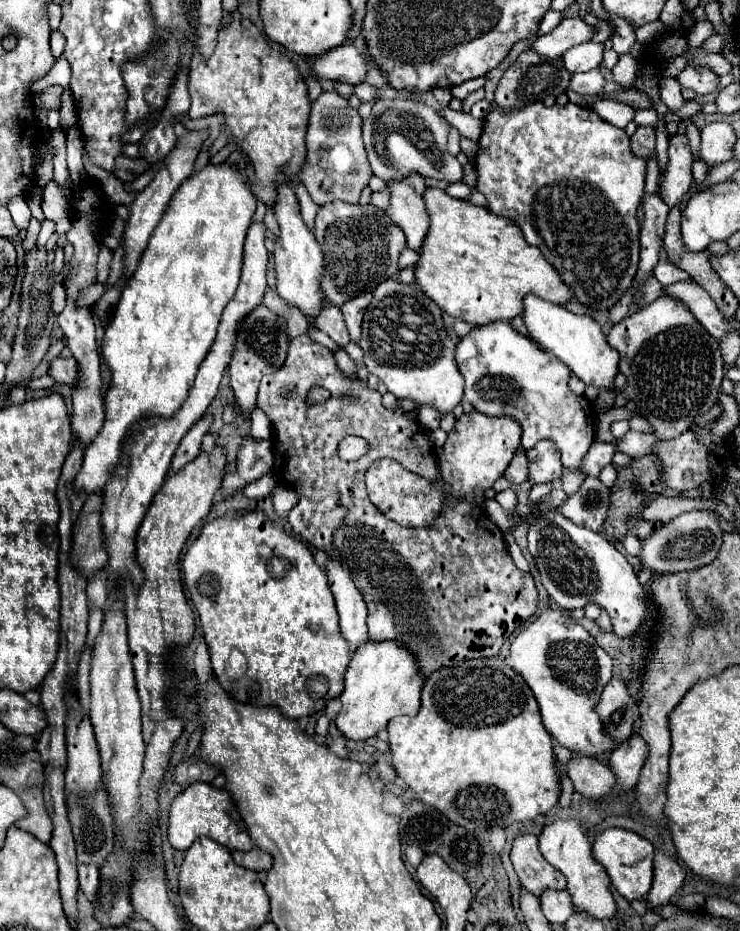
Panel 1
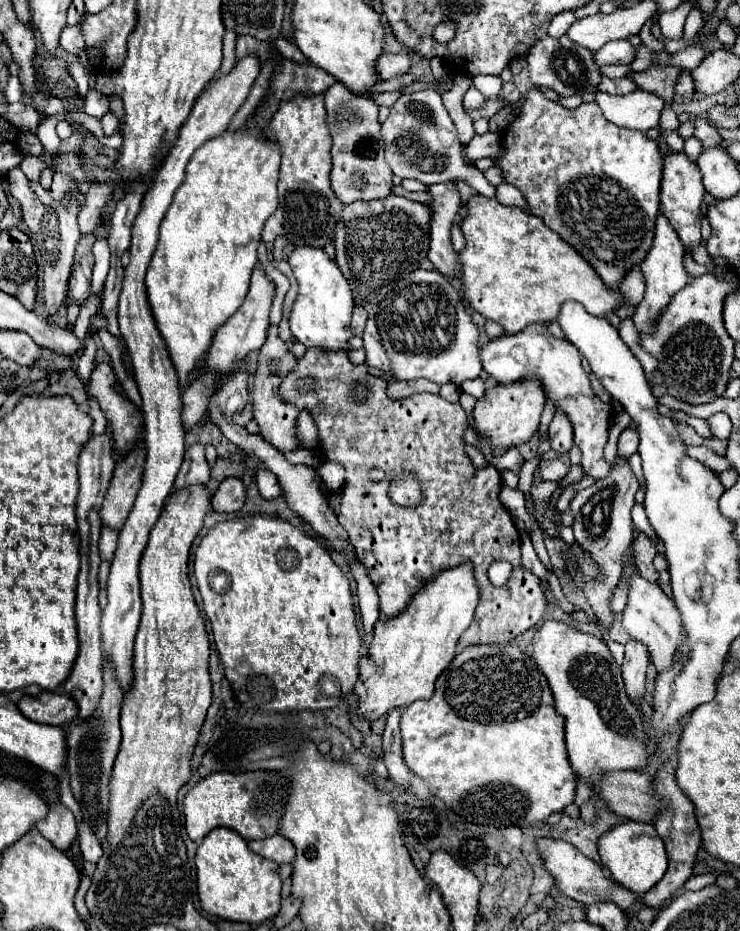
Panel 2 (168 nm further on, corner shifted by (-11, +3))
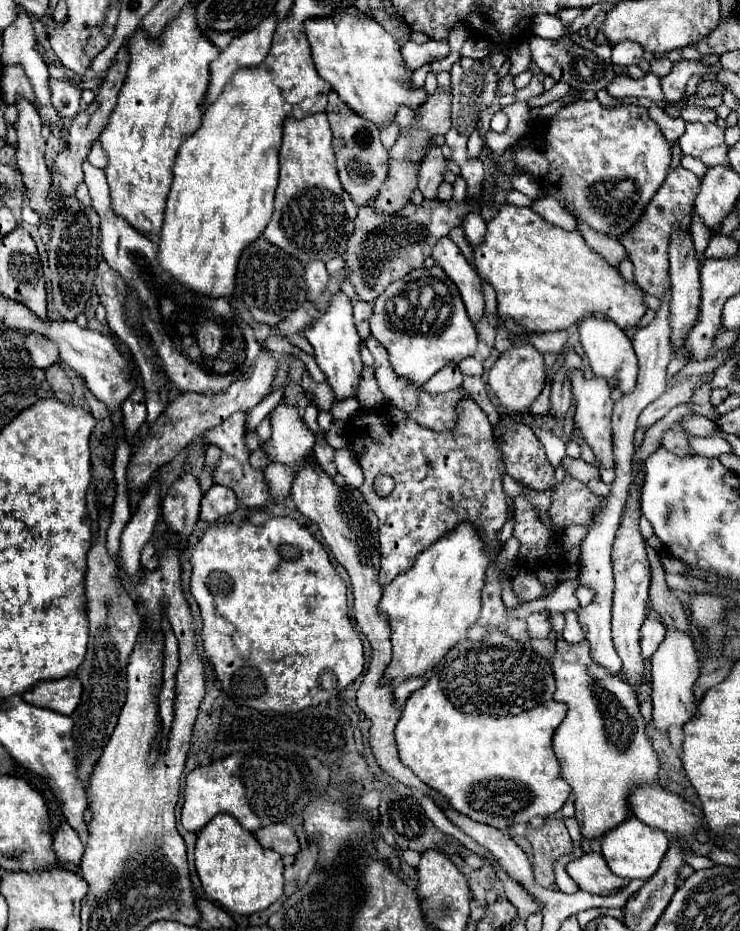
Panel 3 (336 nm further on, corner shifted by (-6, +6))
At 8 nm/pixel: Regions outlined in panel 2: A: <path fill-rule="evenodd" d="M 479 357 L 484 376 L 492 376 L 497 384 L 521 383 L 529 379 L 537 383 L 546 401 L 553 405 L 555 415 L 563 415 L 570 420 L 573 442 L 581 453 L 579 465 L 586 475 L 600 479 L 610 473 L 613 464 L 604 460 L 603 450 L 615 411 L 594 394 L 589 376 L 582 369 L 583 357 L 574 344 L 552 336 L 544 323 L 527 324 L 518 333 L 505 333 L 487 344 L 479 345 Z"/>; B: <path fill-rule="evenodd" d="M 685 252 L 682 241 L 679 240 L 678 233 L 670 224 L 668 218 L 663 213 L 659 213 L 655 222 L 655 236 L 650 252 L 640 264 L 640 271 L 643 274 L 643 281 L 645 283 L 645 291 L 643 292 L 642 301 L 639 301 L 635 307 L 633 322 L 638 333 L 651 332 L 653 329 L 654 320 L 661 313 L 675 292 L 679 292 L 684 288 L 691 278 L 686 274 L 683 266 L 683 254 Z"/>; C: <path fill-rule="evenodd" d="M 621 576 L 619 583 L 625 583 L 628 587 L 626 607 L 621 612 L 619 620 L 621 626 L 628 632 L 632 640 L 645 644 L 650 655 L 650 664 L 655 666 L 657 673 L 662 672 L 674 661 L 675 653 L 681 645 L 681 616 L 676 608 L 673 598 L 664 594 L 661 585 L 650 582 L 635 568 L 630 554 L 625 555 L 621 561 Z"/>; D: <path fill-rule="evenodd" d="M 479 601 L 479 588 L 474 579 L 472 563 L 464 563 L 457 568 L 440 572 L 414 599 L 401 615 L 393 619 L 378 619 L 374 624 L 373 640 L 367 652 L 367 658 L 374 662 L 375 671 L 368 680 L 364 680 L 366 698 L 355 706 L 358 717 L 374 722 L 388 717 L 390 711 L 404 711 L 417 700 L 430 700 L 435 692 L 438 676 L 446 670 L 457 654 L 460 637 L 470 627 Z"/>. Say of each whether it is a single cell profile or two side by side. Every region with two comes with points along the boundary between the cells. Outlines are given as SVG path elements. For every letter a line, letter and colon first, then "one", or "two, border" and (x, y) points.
A: one
B: one
C: one
D: one

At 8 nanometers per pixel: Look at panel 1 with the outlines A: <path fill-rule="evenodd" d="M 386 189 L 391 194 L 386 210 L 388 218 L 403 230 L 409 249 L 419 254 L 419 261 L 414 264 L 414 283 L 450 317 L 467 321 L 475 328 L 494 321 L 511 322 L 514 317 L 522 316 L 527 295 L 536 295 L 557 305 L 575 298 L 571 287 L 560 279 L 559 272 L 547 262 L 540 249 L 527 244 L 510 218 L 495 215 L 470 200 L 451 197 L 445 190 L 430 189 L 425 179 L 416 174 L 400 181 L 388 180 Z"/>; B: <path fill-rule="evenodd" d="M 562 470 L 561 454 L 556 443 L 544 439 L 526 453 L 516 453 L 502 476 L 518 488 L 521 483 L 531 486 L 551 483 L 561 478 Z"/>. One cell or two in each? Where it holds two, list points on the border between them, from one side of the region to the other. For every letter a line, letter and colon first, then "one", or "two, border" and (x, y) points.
A: two, border (427, 187), (423, 193), (423, 201), (429, 224), (422, 245), (419, 248), (419, 254)
B: two, border (526, 453), (527, 468), (528, 482)

